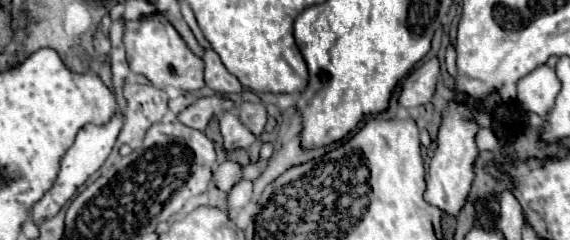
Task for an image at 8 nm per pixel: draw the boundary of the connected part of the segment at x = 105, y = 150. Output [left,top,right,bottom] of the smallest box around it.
[33,110,123,224]

